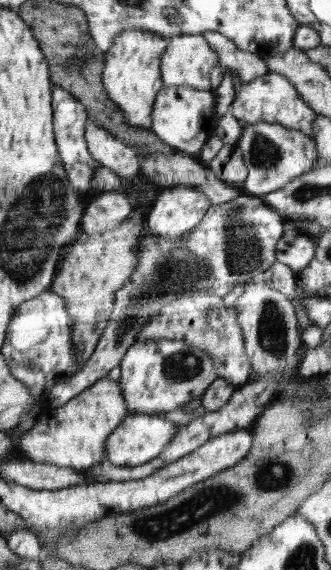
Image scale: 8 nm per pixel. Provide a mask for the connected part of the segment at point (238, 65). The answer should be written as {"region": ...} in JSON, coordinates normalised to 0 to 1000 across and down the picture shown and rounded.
{"region":[[[616,54],[613,63],[631,81],[662,98],[662,111],[698,123],[713,123],[734,144],[813,126],[804,107],[779,93],[725,88],[704,70],[656,54]]]}

